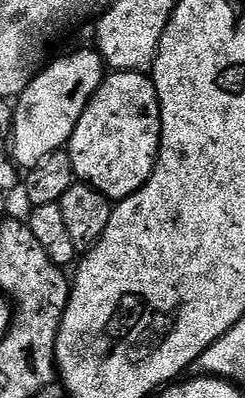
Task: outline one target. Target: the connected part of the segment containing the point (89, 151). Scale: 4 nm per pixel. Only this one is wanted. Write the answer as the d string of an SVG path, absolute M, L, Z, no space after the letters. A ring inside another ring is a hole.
M116 70L108 73L101 88L97 88L97 92L89 100L81 120L77 120L77 128L69 143L76 179L101 192L106 198L122 200L129 197L151 178L155 161L159 158L160 132L159 97L154 81L146 73L137 70Z

